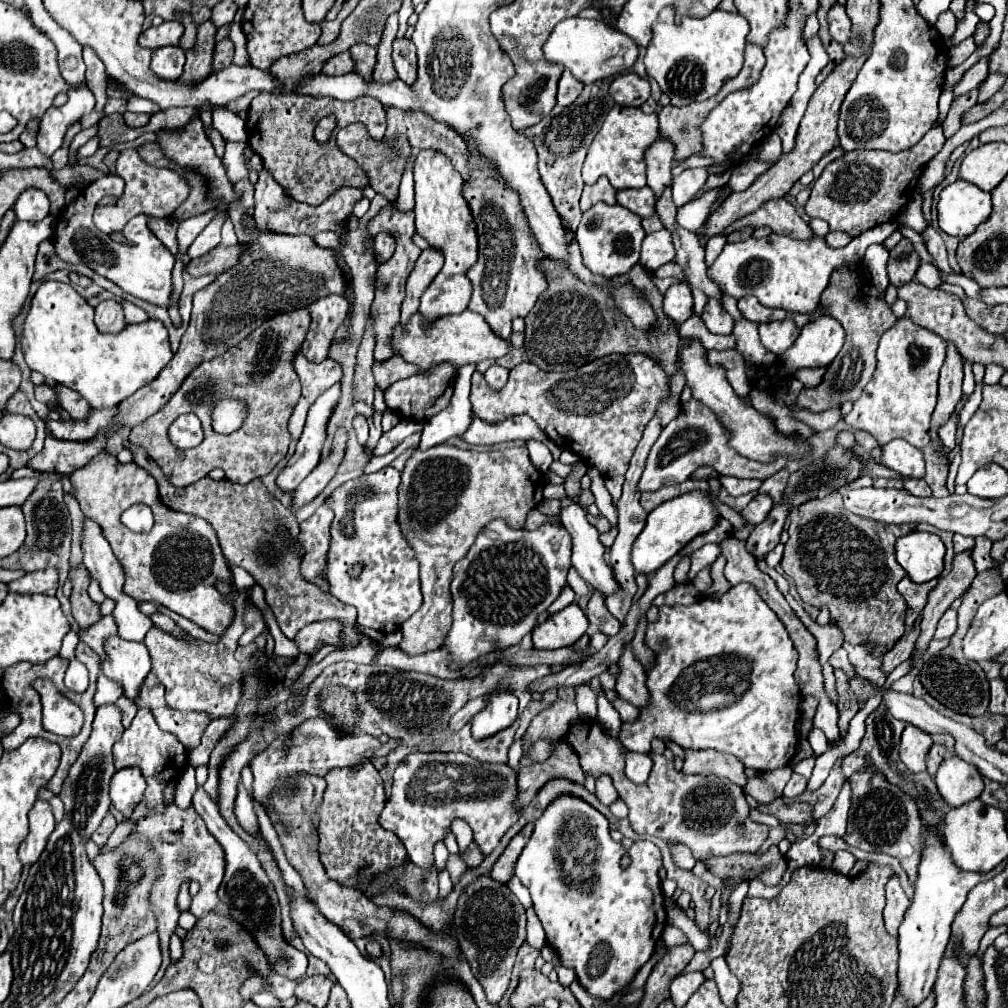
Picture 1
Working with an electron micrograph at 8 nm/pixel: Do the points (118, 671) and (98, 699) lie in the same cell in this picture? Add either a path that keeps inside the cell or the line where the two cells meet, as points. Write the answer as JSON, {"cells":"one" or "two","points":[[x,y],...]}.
{"cells":"two","points":[[101,671],[109,679],[112,679],[112,682],[118,683],[118,686],[122,687],[122,696]]}

